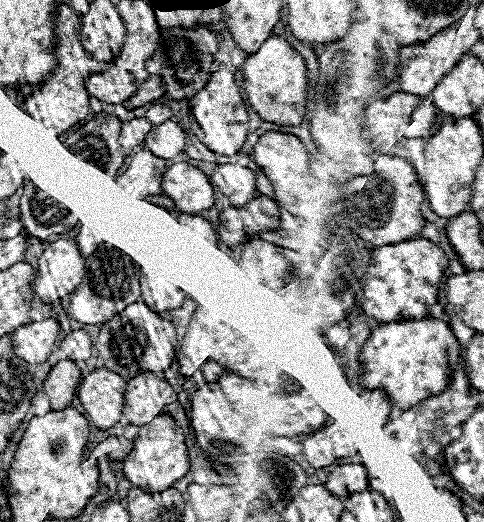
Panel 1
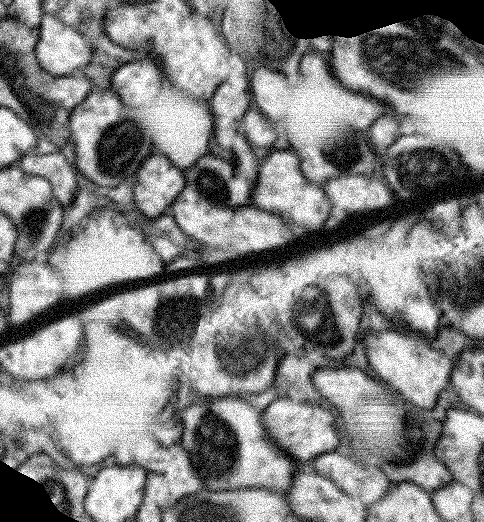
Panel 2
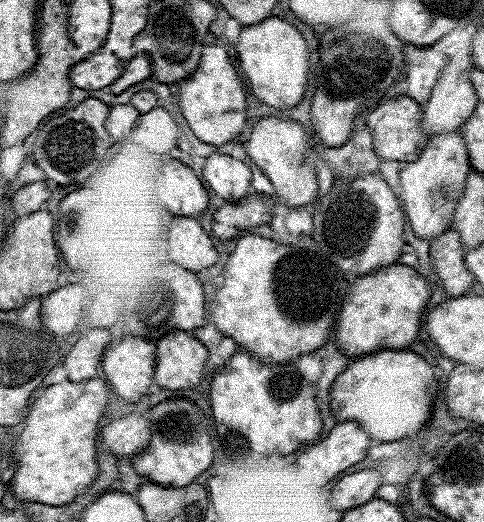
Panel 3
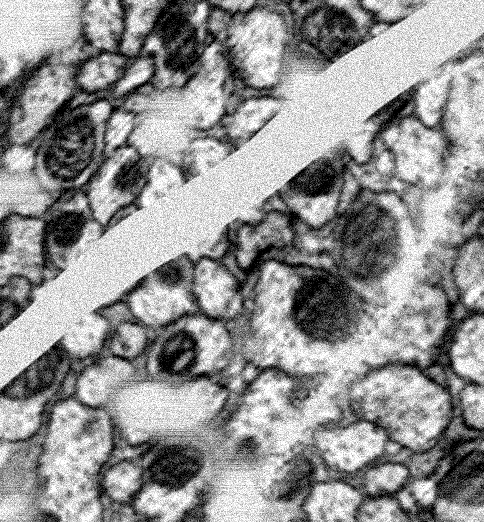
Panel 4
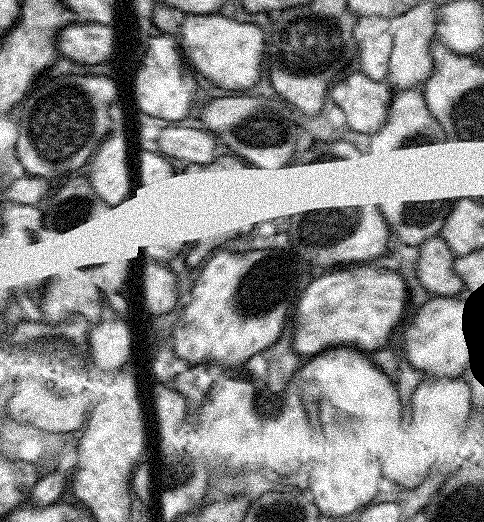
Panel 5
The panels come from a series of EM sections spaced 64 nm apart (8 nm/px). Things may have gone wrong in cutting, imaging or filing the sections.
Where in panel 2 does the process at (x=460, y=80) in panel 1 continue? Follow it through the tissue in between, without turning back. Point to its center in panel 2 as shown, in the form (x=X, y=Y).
(x=320, y=500)

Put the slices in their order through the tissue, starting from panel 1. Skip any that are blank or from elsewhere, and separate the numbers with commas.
1, 3, 4, 5, 2

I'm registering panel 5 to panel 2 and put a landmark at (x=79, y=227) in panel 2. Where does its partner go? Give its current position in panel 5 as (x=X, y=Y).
(x=262, y=468)

